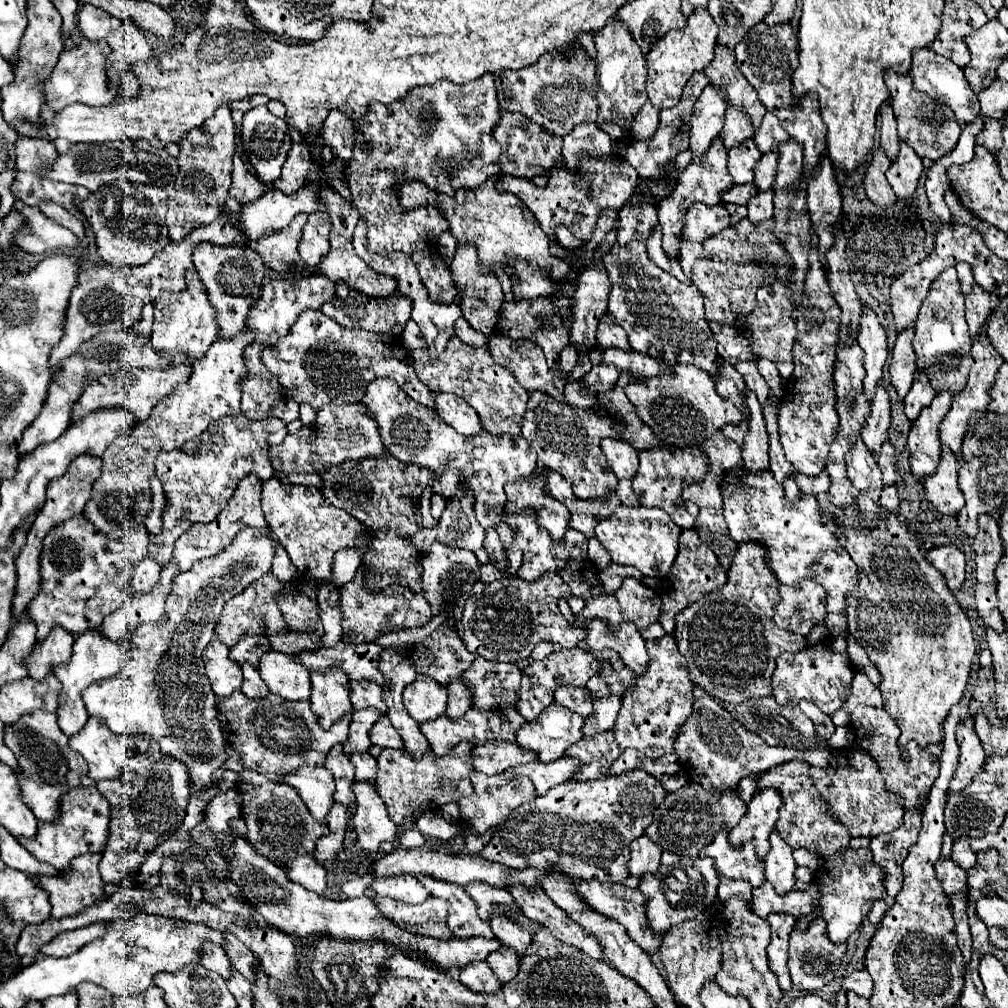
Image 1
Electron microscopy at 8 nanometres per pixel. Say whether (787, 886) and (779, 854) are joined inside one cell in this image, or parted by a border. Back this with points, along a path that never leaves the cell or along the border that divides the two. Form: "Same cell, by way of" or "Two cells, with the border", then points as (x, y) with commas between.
Same cell, by way of (785, 879)

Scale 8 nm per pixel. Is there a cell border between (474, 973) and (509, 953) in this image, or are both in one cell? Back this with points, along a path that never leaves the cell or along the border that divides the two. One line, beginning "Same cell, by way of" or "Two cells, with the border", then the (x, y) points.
Two cells, with the border (486, 961), (488, 967), (491, 967), (491, 970), (504, 983)

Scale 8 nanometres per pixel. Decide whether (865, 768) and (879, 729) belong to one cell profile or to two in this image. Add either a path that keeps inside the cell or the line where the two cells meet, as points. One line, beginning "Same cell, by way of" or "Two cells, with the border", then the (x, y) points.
Two cells, with the border (853, 747), (869, 753), (874, 758), (884, 778), (886, 790), (903, 798), (906, 809)

